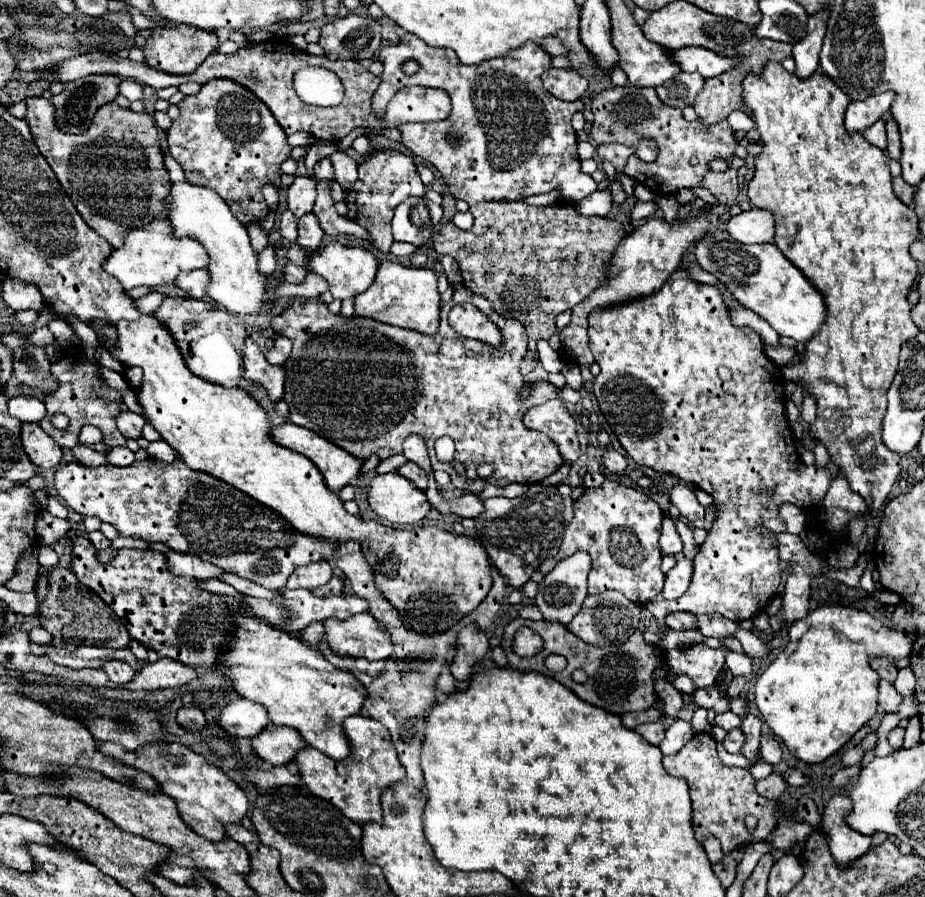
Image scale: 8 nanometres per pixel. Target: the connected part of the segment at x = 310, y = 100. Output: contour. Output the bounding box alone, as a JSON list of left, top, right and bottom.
[293,66,344,107]

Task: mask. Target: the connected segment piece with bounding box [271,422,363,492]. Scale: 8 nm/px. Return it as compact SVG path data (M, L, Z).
M285 422L285 424L273 426L271 436L273 436L273 440L275 440L277 444L287 446L287 448L291 448L291 450L295 450L295 452L307 456L307 458L319 468L319 472L321 472L323 478L325 478L327 488L333 490L333 492L339 492L343 486L347 486L351 480L355 480L355 478L359 476L359 472L361 472L363 458L357 458L357 456L353 456L353 454L349 454L349 452L337 448L335 444L329 444L323 436L319 436L319 434L307 430L307 428L301 428L301 426L297 426L297 424L293 424L293 422Z

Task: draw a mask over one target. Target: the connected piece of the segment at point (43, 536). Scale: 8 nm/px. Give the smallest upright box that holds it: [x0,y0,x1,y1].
[37,512,69,546]

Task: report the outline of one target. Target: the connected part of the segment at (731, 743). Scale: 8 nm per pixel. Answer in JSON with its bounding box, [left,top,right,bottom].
[723,728,745,754]

